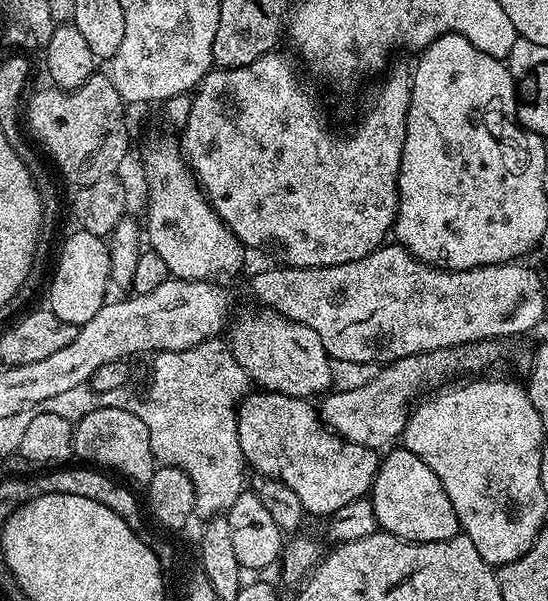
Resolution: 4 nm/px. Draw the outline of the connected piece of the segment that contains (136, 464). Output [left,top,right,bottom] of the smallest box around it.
[74,406,153,486]

